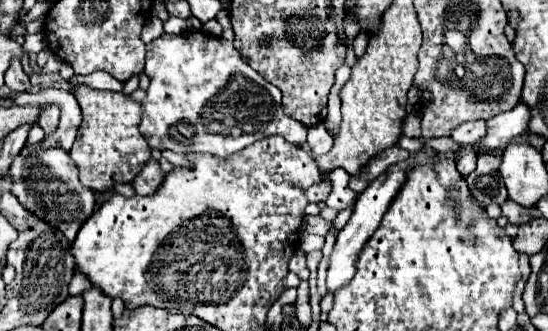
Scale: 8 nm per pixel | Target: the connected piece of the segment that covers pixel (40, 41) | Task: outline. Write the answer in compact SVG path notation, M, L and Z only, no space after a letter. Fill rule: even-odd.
M43 32L27 34L25 42L21 44L21 50L23 50L23 54L29 54L29 52L41 52L45 46L47 46L47 40L45 40Z

